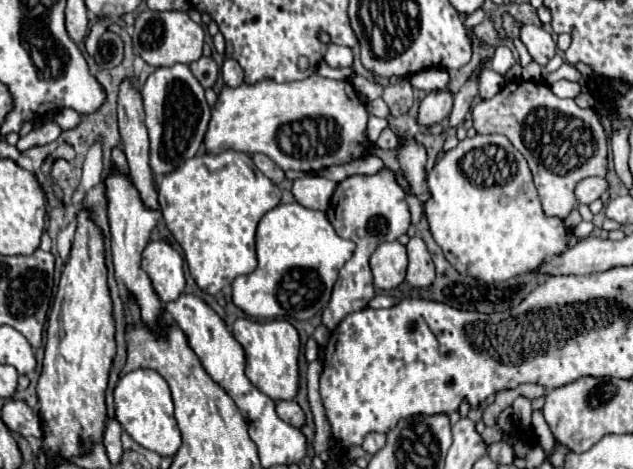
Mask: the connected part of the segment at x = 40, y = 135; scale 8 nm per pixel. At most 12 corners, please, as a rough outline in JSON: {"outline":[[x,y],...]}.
{"outline":[[48,123],[20,137],[18,149],[46,145],[60,135],[60,127]]}

